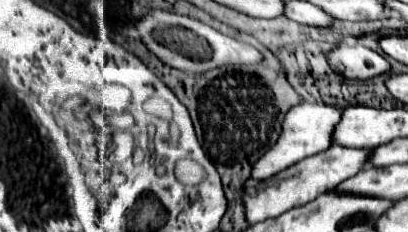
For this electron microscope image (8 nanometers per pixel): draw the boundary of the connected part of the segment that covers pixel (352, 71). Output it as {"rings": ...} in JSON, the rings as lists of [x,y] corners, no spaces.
{"rings":[[[363,44],[331,50],[329,64],[333,66],[333,70],[337,70],[343,78],[349,80],[371,80],[391,70],[391,64],[381,54],[365,48]]]}

